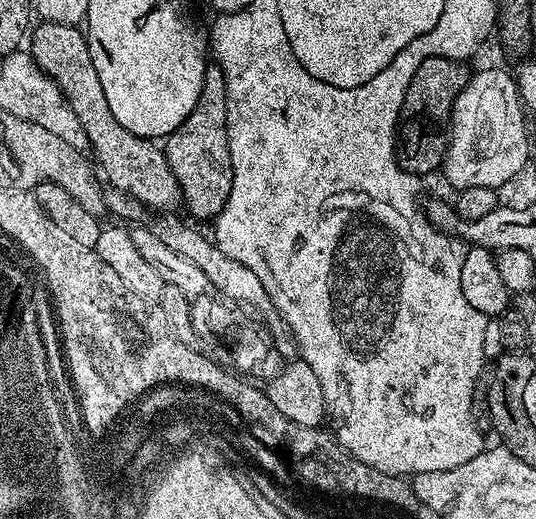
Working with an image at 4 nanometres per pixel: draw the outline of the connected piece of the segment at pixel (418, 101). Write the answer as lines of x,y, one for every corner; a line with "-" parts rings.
431,58
422,60
422,68
414,72
414,80
410,80
410,88
406,90
404,112
402,115
402,138
424,138
432,136
432,142
424,142
424,148
416,146
416,154
405,154
408,157
408,166
400,164
406,172
417,176
432,174
441,169
444,164
444,155
448,148
446,127
452,116
452,102
460,95
460,87
467,84
470,70
467,65
450,58

